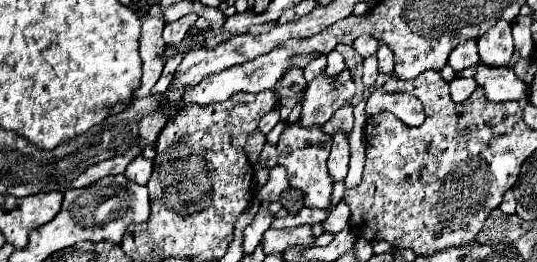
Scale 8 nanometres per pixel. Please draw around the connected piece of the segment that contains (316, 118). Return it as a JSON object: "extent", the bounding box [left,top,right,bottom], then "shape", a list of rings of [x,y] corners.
{"extent":[300,67,356,125],"shape":[[[348,67],[342,73],[338,73],[338,77],[326,77],[326,73],[320,73],[306,87],[304,107],[300,115],[302,125],[324,125],[336,109],[340,109],[346,103],[352,103],[354,95],[356,83]]]}

